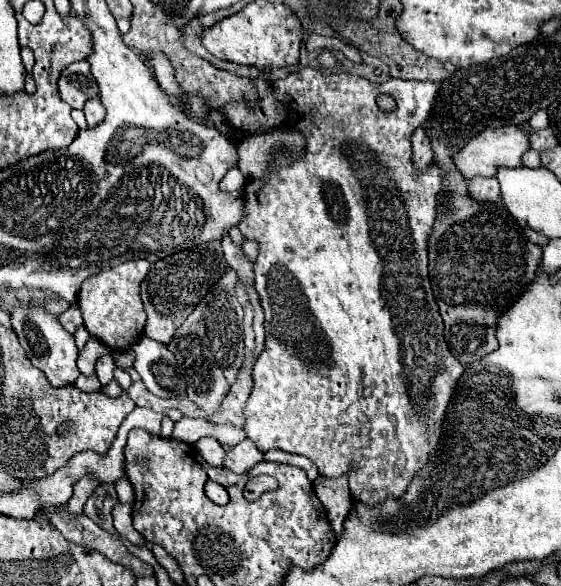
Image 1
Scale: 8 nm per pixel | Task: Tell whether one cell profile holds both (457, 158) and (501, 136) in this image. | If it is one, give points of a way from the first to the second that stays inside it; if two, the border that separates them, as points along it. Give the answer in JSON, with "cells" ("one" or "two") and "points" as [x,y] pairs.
{"cells":"one","points":[[481,147]]}

